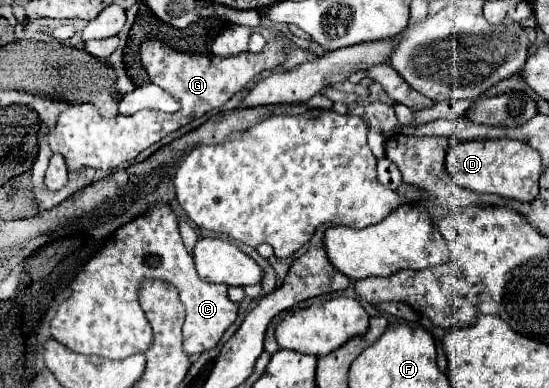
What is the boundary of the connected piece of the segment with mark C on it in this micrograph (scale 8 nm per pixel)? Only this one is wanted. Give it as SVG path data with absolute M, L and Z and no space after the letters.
M154 203L142 215L122 225L110 237L108 257L92 257L70 283L72 295L58 307L50 327L52 337L74 353L94 353L108 359L124 359L146 351L153 341L152 327L144 319L138 289L142 277L172 283L186 307L184 353L200 355L218 345L224 331L236 321L238 305L228 299L226 285L204 283L194 269L192 255L186 251L178 233L178 217L168 203Z

